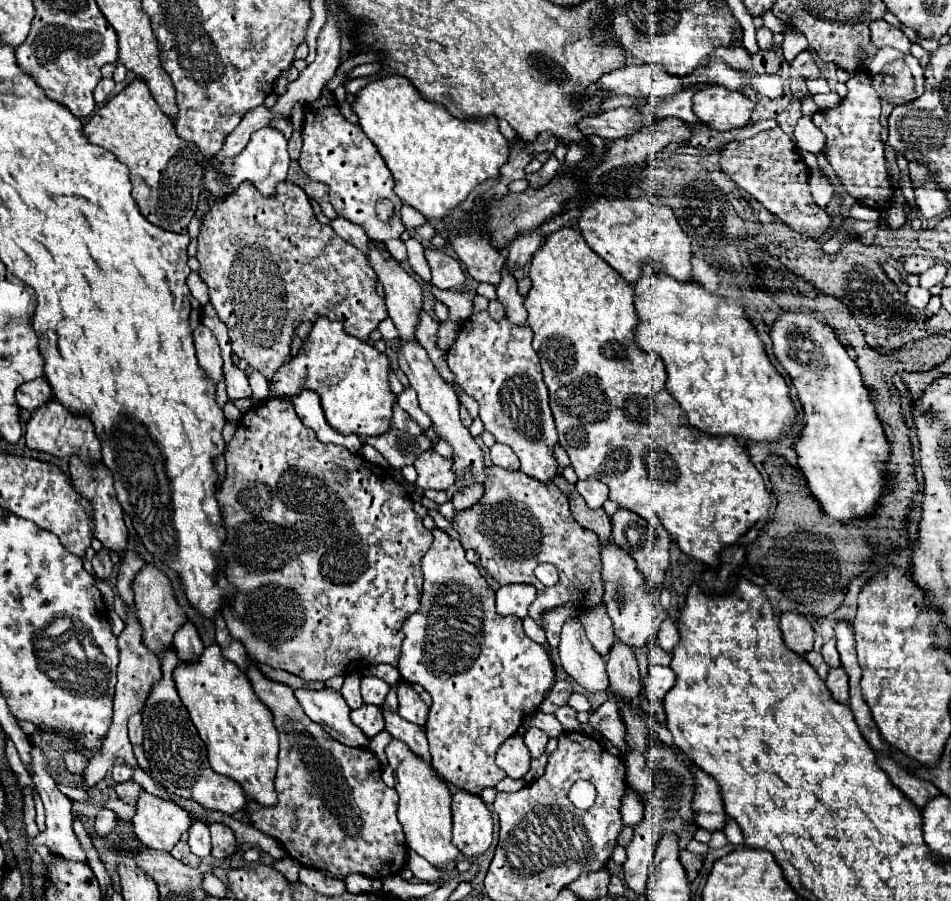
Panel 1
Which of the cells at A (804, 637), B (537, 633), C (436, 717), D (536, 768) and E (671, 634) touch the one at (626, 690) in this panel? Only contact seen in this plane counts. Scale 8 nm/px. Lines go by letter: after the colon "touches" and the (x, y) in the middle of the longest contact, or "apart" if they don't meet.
A: apart
B: apart
C: apart
D: apart
E: apart

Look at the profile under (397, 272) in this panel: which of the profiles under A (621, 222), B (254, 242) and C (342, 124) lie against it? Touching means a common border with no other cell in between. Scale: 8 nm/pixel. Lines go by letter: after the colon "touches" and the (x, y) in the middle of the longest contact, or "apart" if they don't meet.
A: apart
B: touches (372, 267)
C: touches (377, 240)

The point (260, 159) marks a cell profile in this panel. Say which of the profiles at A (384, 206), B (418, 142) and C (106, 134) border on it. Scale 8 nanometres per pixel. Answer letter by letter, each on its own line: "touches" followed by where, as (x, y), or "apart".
A: apart
B: apart
C: touches (204, 174)

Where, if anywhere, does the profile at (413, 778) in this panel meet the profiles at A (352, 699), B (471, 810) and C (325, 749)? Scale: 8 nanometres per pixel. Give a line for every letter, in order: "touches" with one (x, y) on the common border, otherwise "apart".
A: apart
B: touches (452, 829)
C: touches (398, 819)

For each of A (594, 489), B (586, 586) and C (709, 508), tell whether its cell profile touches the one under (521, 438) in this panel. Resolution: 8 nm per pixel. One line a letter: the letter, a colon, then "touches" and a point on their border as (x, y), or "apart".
A: apart
B: touches (534, 477)
C: touches (544, 381)

